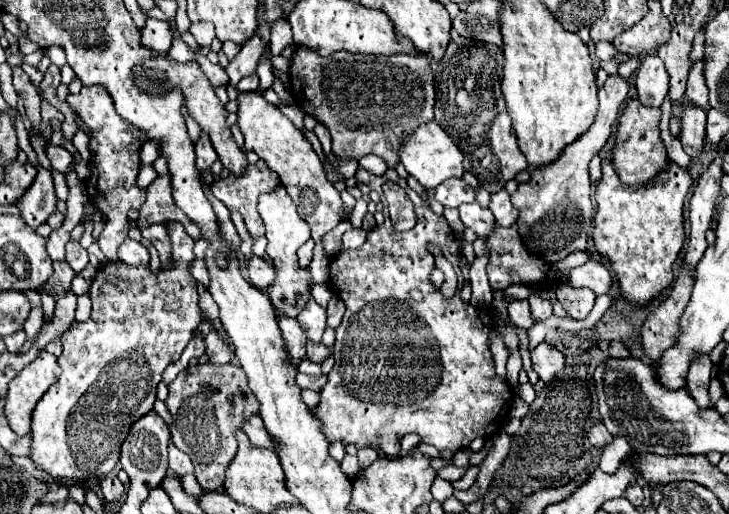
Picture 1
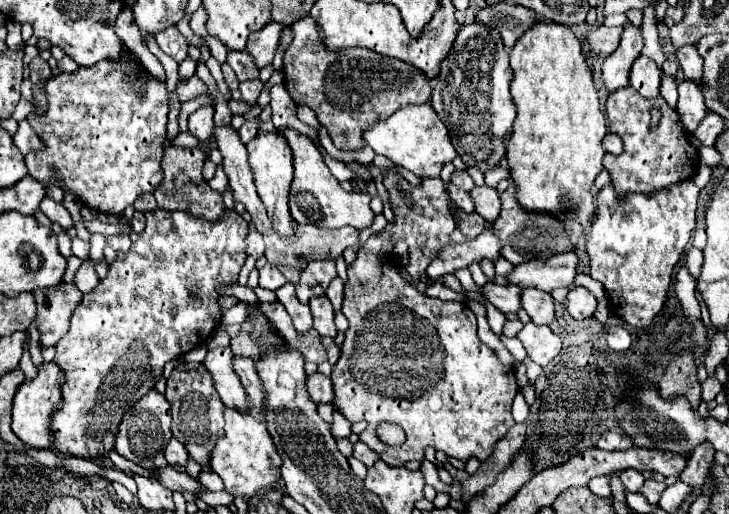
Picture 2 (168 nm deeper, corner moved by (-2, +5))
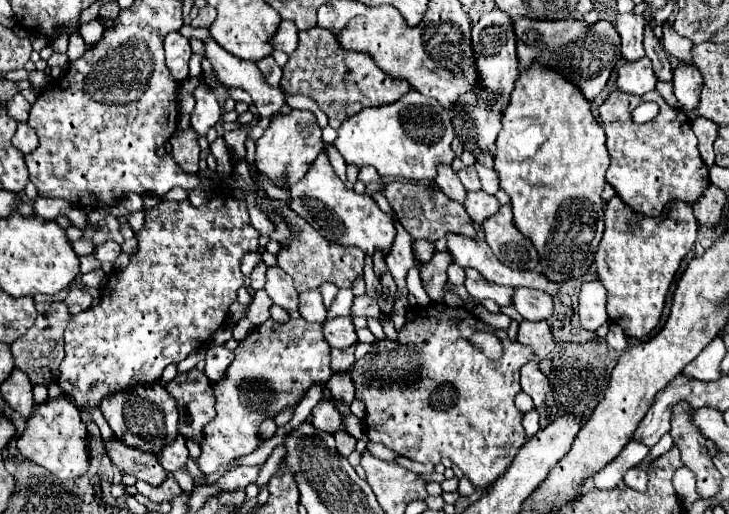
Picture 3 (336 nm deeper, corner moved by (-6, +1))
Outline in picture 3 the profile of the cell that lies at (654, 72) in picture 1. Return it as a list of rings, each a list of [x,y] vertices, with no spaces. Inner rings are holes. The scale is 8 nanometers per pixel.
[[[648,57],[638,59],[634,63],[624,63],[618,71],[618,89],[632,95],[644,95],[652,91],[658,83],[658,77],[652,69],[652,61]]]

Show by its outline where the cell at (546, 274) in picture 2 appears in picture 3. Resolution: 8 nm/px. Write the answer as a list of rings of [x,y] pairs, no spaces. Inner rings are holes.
[[[446,235],[448,237],[448,251],[452,253],[454,263],[458,263],[464,269],[478,269],[482,277],[486,277],[490,283],[496,285],[510,285],[510,287],[530,287],[546,291],[548,295],[558,295],[560,283],[550,283],[550,279],[544,279],[542,273],[536,271],[516,271],[506,267],[496,259],[496,255],[490,251],[486,241],[474,241],[464,235]]]

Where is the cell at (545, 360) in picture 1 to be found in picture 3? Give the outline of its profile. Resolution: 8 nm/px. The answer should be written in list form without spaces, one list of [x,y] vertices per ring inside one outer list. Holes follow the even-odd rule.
[[[522,321],[518,329],[518,341],[534,349],[540,359],[548,359],[554,351],[554,335],[546,321]]]

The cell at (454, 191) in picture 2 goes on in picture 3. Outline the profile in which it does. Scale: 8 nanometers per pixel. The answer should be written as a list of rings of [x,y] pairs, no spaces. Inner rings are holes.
[[[438,167],[438,175],[436,175],[434,181],[438,183],[440,191],[446,193],[456,203],[464,203],[466,201],[466,189],[460,183],[458,175],[452,171],[452,167]]]

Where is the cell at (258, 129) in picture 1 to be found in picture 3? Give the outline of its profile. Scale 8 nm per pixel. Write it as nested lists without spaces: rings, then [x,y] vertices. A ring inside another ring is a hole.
[[[324,151],[310,165],[310,177],[290,187],[290,209],[304,217],[326,239],[342,245],[358,245],[364,253],[370,255],[374,253],[374,247],[380,247],[384,253],[388,253],[396,235],[392,217],[380,211],[370,195],[358,195],[346,189],[346,185],[336,177]]]

